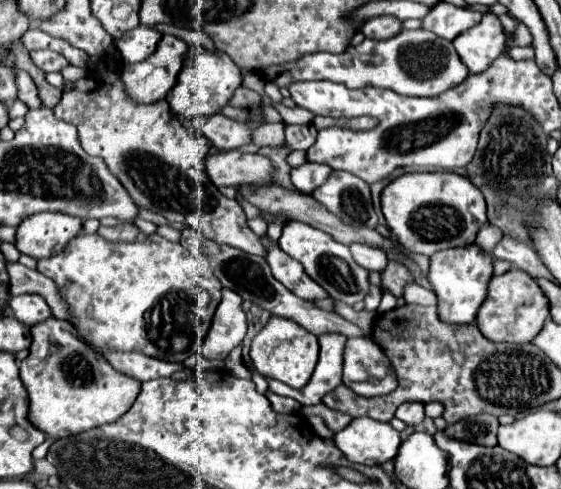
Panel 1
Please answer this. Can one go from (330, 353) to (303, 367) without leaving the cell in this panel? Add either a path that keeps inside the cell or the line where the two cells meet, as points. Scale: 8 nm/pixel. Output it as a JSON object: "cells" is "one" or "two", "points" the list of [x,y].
{"cells":"two","points":[[267,379],[278,380],[290,386],[290,389],[301,389],[303,386],[306,386],[307,382],[312,378],[319,359],[320,346],[318,337]]}

